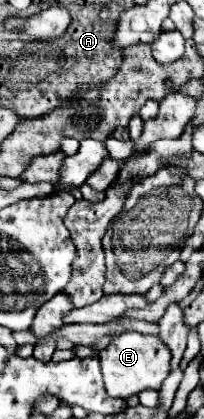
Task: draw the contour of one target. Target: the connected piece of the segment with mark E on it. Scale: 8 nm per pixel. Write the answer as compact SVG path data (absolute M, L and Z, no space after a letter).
M127 331L119 337L115 337L101 353L99 361L103 367L103 379L107 385L107 391L111 397L133 397L139 395L145 389L159 391L167 375L171 373L171 351L167 345L155 337L139 335L135 331Z

